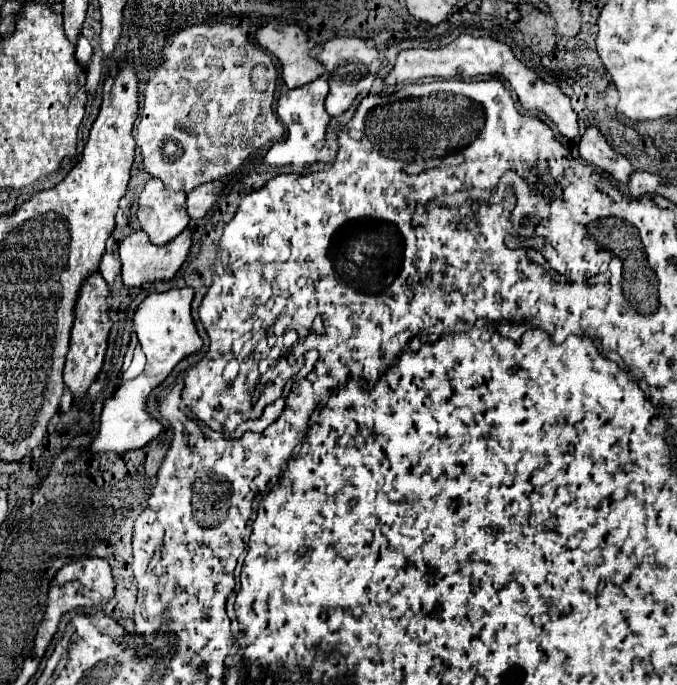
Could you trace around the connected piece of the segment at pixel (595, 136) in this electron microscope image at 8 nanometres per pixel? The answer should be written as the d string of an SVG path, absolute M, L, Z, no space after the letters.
M594 126L586 128L586 132L580 138L578 150L580 150L580 156L588 164L602 168L610 176L614 176L618 182L628 182L628 176L632 174L630 162L608 146L606 138L602 136L602 132L598 128L594 128Z

